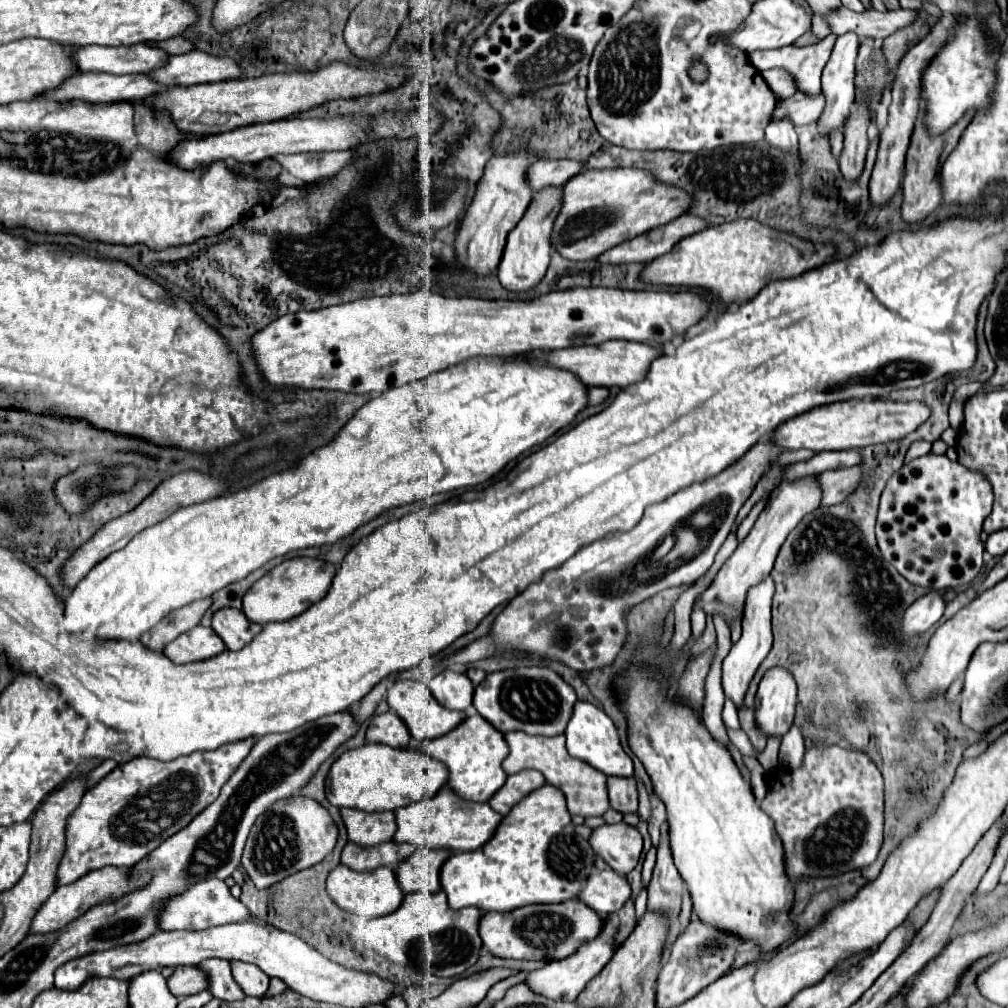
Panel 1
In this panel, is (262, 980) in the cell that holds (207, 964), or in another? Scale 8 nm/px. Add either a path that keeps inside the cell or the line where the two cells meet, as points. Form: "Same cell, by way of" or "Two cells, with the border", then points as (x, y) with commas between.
Two cells, with the border (230, 962), (233, 978), (236, 980), (236, 983), (238, 983), (238, 985), (241, 987), (241, 990), (244, 991), (245, 996)

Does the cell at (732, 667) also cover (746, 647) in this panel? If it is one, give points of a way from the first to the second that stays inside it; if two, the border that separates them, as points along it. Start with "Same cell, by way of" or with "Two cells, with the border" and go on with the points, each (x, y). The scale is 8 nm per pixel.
Same cell, by way of (729, 665)

